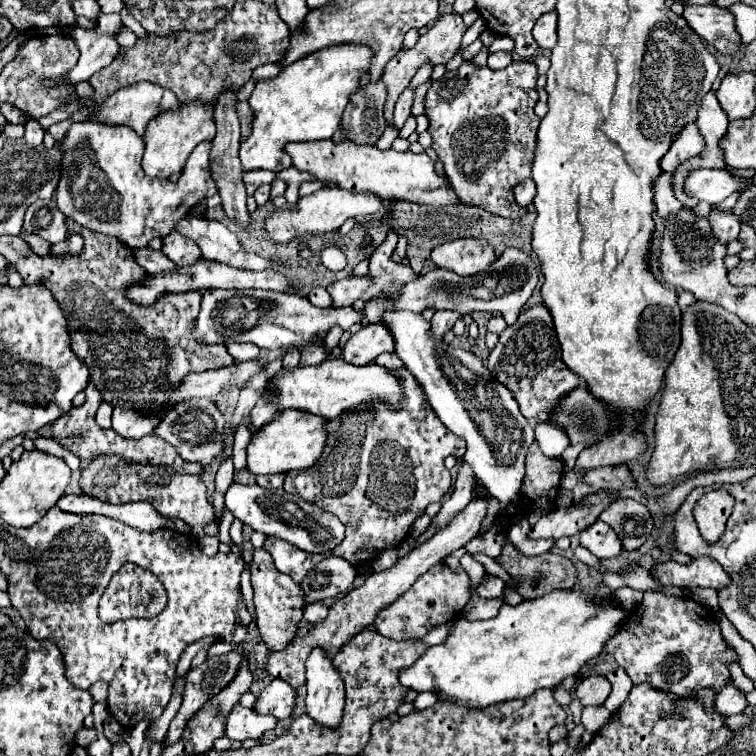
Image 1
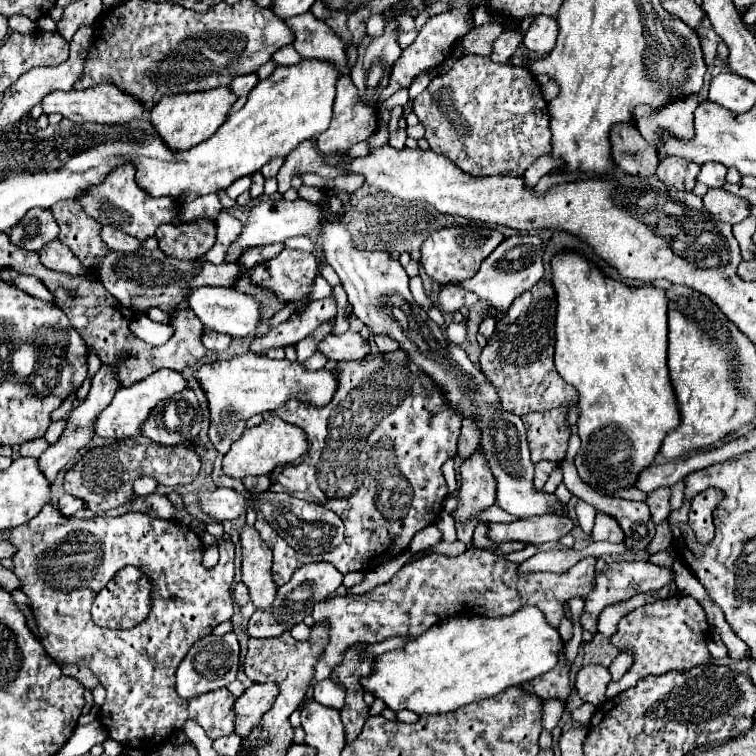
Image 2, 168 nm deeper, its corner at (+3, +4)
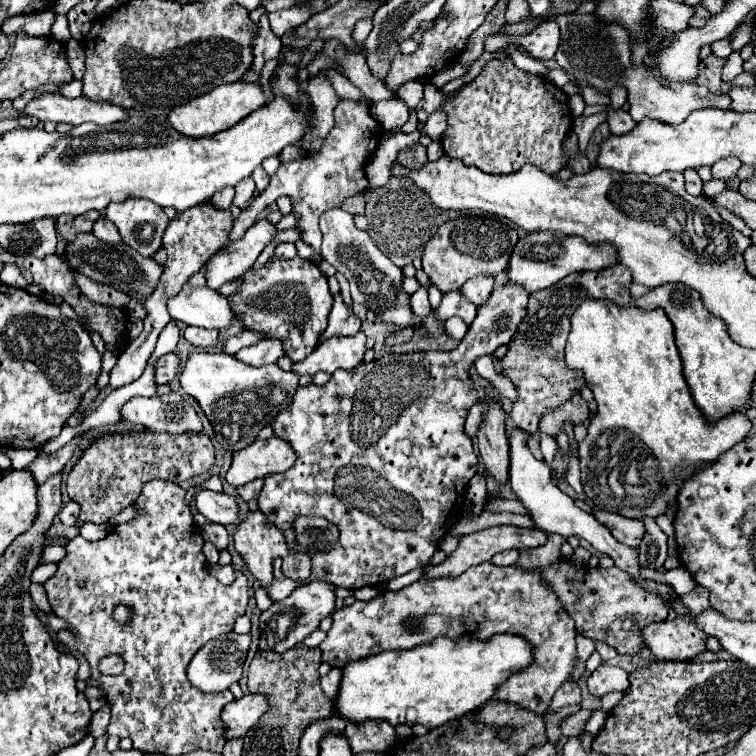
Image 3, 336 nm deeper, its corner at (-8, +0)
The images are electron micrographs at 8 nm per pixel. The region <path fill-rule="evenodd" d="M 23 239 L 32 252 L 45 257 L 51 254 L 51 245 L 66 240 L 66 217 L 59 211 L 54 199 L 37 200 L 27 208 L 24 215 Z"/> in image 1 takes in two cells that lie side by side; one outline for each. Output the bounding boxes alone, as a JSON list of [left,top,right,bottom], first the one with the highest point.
[[23,199,66,245],[22,232,51,257]]

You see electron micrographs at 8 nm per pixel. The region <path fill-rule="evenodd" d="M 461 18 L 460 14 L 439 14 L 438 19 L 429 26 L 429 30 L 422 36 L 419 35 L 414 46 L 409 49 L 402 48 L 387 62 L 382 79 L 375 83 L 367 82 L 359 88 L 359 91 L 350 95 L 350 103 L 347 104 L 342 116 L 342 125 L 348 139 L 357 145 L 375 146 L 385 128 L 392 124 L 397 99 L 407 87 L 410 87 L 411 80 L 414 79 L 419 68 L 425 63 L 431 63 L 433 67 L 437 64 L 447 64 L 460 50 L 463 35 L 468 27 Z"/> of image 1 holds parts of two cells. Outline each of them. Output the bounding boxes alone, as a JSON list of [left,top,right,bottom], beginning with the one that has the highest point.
[[382,13,467,125],[342,79,388,146]]

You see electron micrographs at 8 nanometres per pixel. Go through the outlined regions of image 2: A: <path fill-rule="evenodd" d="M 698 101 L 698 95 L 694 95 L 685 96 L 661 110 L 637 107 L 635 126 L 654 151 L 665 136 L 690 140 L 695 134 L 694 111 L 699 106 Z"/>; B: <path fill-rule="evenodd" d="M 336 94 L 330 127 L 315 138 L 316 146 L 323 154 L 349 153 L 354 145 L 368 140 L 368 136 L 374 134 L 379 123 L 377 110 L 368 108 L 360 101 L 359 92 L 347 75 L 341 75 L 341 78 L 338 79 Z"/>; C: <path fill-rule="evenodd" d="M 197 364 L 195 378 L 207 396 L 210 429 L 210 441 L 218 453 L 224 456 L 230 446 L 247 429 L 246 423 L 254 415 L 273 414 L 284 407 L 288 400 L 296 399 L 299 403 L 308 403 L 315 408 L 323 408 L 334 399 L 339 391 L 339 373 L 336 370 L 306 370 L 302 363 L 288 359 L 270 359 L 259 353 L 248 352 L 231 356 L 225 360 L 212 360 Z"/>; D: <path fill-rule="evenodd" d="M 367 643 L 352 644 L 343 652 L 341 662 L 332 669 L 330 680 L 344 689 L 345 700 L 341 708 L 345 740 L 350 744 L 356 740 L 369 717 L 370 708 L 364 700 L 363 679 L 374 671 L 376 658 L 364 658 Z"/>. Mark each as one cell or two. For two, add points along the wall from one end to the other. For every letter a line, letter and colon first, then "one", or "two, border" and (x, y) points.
A: one
B: one
C: one
D: one

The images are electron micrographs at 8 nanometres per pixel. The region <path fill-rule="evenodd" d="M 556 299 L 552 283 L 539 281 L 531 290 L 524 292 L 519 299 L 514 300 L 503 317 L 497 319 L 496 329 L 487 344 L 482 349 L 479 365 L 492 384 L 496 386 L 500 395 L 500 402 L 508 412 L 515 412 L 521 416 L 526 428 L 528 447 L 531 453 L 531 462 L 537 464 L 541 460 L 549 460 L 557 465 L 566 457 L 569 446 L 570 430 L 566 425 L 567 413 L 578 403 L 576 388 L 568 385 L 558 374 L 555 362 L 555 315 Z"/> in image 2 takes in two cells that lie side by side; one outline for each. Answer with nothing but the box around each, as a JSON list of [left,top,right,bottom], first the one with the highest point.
[[478,281,578,416],[521,407,571,465]]

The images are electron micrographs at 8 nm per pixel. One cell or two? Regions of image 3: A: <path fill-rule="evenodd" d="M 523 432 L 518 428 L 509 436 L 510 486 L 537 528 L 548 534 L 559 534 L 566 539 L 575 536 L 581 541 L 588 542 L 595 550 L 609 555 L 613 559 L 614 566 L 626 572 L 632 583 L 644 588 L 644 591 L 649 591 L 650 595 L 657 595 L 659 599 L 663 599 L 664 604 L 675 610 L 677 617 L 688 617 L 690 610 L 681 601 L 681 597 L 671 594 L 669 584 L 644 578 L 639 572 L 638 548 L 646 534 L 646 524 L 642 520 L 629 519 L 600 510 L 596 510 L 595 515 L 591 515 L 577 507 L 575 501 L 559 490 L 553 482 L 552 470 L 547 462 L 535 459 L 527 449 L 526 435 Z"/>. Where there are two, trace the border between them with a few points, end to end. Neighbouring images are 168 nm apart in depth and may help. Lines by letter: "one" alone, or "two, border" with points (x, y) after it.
A: two, border (595, 514), (596, 519), (617, 540), (637, 549)

